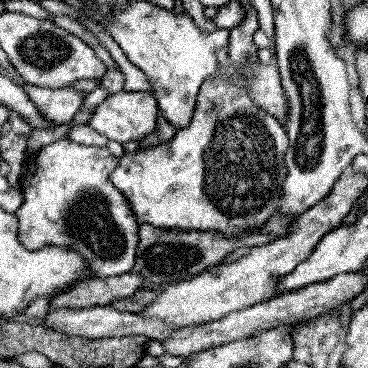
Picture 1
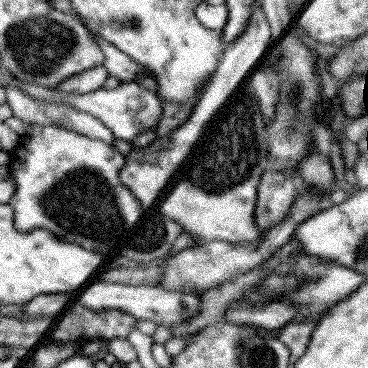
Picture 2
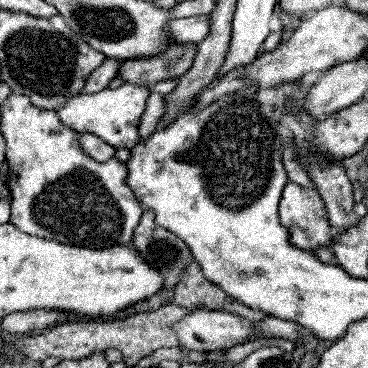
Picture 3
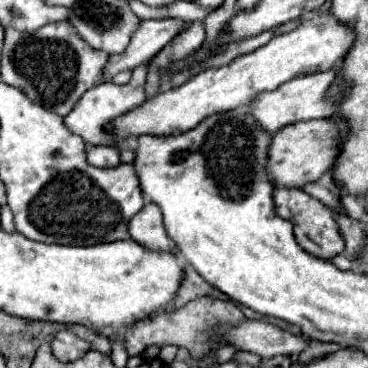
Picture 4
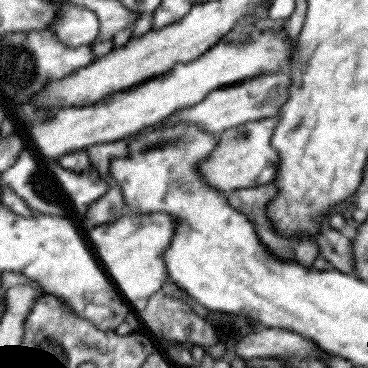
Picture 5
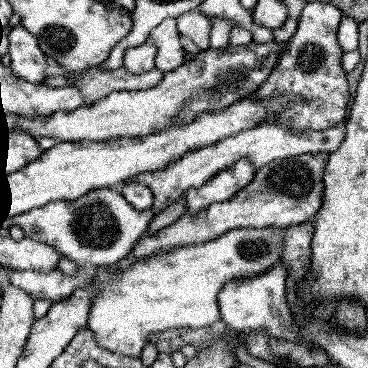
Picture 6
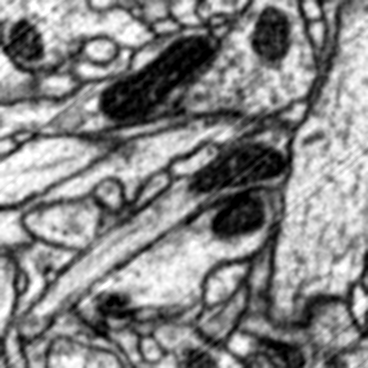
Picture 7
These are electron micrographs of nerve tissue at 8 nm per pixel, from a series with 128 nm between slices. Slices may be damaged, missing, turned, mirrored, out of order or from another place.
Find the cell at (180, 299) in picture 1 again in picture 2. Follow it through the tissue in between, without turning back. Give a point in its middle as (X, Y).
(197, 269)

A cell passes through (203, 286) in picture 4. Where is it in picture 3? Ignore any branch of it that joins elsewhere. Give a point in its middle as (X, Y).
(195, 291)

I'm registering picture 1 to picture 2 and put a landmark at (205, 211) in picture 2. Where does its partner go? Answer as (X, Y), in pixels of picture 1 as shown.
(229, 233)

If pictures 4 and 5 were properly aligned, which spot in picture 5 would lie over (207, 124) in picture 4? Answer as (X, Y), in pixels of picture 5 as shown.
(176, 117)

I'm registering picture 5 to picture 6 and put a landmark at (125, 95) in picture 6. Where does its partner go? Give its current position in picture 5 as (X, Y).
(56, 74)

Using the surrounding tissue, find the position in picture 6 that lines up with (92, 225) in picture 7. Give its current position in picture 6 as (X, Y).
(116, 237)

